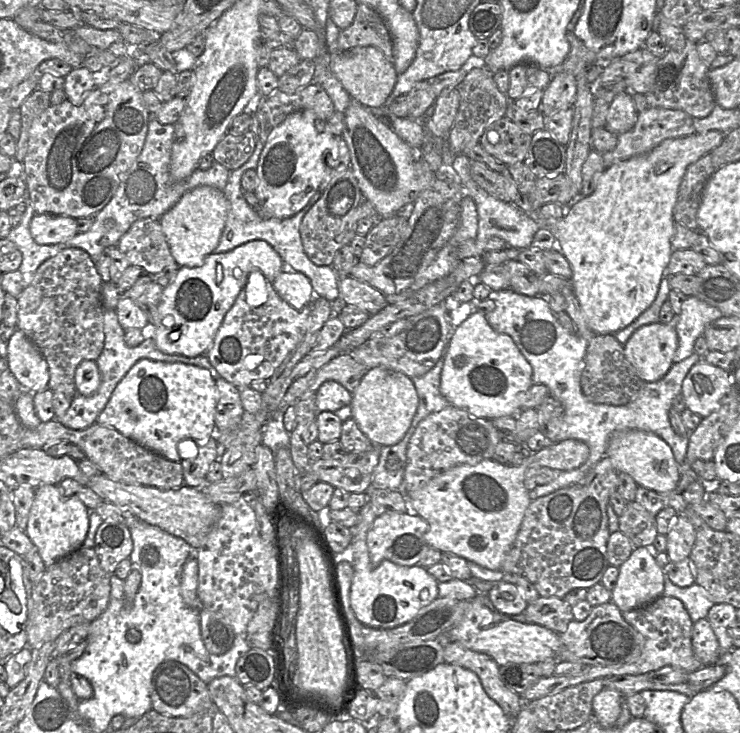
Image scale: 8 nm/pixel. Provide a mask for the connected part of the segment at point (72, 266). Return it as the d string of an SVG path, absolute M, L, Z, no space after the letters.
M67 248L45 260L38 267L32 282L17 297L16 328L24 332L45 357L50 375L48 389L53 393L62 393L71 400L77 394L75 371L78 365L85 360L96 361L103 351L105 309L102 285L102 279L90 255L80 248Z

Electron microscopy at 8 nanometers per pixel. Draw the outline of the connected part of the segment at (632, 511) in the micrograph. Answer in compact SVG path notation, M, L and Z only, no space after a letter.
M636 500L626 504L618 523L634 547L651 546L658 535L655 517Z

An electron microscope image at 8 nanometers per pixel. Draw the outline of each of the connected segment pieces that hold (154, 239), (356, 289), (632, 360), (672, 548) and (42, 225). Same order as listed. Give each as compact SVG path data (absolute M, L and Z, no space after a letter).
M159 219L135 221L121 237L117 248L131 265L143 268L150 275L178 269Z
M351 275L340 277L338 286L338 300L342 304L356 306L370 316L379 313L387 306L387 300L379 290Z
M657 322L636 330L623 346L625 358L637 376L655 382L674 364L678 336L673 324Z
M680 513L666 534L666 539L665 552L670 562L677 563L690 556L696 541L696 531L691 521Z
M36 214L30 222L30 233L38 244L64 243L77 233L77 219L67 215Z

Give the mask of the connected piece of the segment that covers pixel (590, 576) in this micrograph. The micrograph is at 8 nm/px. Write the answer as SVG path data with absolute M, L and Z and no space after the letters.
M604 456L579 483L531 500L514 545L503 562L501 570L504 575L528 579L543 598L563 598L573 589L589 589L599 583L610 566L607 542L611 533L608 528L607 506L610 495L616 492L617 482L617 471L611 460Z

